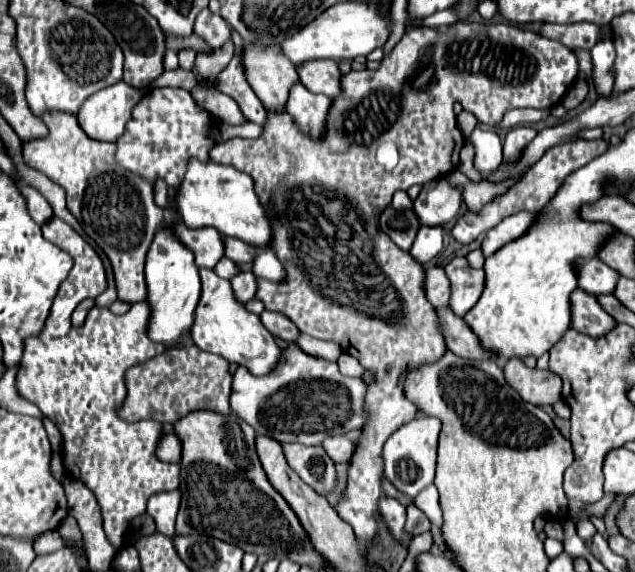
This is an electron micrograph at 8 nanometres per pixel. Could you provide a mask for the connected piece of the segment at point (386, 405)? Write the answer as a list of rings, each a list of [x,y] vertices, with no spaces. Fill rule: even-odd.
[[[464,21],[438,29],[414,25],[404,33],[404,37],[392,49],[390,57],[386,57],[378,69],[350,71],[342,77],[342,93],[332,101],[326,135],[322,141],[314,141],[302,135],[290,115],[268,113],[262,137],[234,137],[216,143],[210,151],[210,159],[214,163],[232,165],[234,169],[248,173],[254,179],[258,197],[266,207],[268,215],[288,213],[288,221],[286,217],[274,217],[272,225],[272,249],[286,267],[288,279],[284,283],[258,279],[258,299],[266,305],[266,309],[284,313],[300,331],[310,333],[318,339],[340,343],[340,347],[352,357],[356,357],[362,367],[376,371],[376,383],[368,387],[366,393],[366,409],[370,411],[370,419],[362,429],[362,437],[350,461],[348,489],[344,493],[344,499],[336,507],[338,515],[352,525],[358,541],[362,543],[374,537],[378,527],[378,499],[384,495],[380,487],[382,445],[390,437],[390,433],[394,433],[394,429],[398,429],[402,423],[412,421],[418,415],[418,407],[410,403],[410,399],[404,395],[404,373],[408,371],[408,367],[420,369],[422,365],[440,361],[446,353],[446,341],[440,331],[440,319],[430,301],[426,301],[424,267],[414,261],[410,253],[398,249],[398,245],[394,245],[394,241],[390,241],[390,237],[378,225],[374,225],[374,221],[378,221],[380,213],[390,205],[394,191],[406,191],[412,185],[426,185],[456,169],[460,151],[465,144],[454,112],[456,101],[460,101],[466,111],[472,111],[480,123],[488,127],[498,127],[502,117],[510,109],[556,107],[562,101],[562,95],[566,93],[570,83],[576,79],[576,75],[578,63],[574,53],[566,49],[566,45],[562,45],[560,41],[546,39],[518,25],[486,25]],[[384,141],[396,141],[396,147],[400,151],[400,161],[390,171],[376,163],[376,149]],[[358,217],[362,217],[362,221],[370,225],[370,233],[366,233]],[[290,227],[294,235],[292,245],[300,253],[300,265],[308,271],[310,277],[306,277],[306,273],[298,269],[298,257],[294,257],[294,249],[290,249]]]

